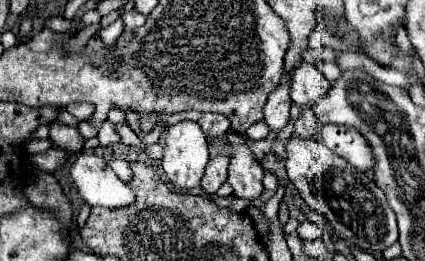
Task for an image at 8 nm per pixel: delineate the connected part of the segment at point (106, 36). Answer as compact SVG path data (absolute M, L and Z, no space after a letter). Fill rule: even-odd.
M118 19L118 21L114 21L106 31L102 31L102 41L106 43L106 45L110 45L110 43L116 43L116 39L122 35L122 19Z

